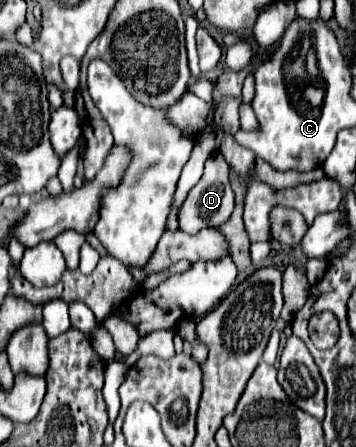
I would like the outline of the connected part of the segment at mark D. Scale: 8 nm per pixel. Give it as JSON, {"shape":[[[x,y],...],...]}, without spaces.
{"shape":[[[221,153],[211,155],[207,159],[207,163],[205,163],[205,173],[203,173],[201,181],[189,191],[189,195],[187,195],[187,199],[185,199],[183,207],[181,207],[181,213],[179,213],[181,231],[185,231],[189,235],[195,235],[205,227],[219,227],[231,217],[235,201],[233,201],[233,189],[229,185],[227,175],[229,175],[227,173],[227,163],[225,163],[223,155]]]}

